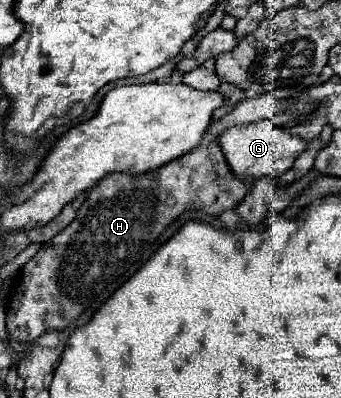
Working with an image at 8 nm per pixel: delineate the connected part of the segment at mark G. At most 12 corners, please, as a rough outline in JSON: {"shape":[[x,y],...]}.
{"shape":[[269,120],[217,138],[239,178],[281,176],[307,148]]}

